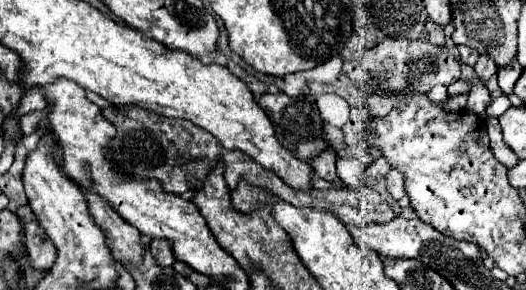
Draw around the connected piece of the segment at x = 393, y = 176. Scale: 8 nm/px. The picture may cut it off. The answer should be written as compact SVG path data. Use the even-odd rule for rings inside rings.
M390 170L386 174L386 184L388 184L388 192L400 200L404 196L404 178L402 178L402 172L400 170Z

